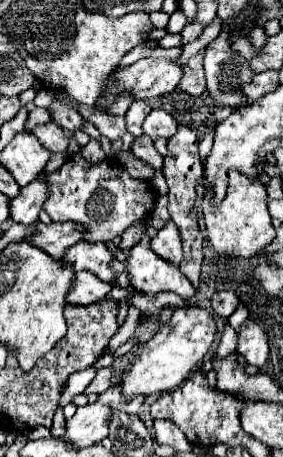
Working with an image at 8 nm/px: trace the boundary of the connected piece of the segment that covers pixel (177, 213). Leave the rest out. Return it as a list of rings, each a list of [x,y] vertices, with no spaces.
[[[179,126],[175,136],[171,136],[168,140],[168,154],[164,157],[162,168],[168,185],[169,214],[171,214],[171,220],[177,224],[177,228],[181,232],[181,242],[183,242],[183,260],[179,264],[179,270],[181,270],[181,274],[185,274],[189,278],[189,282],[195,288],[199,286],[201,264],[203,264],[203,234],[199,230],[197,218],[191,214],[191,202],[195,200],[195,184],[203,174],[203,164],[199,160],[197,144],[199,144],[197,132],[187,126]]]

